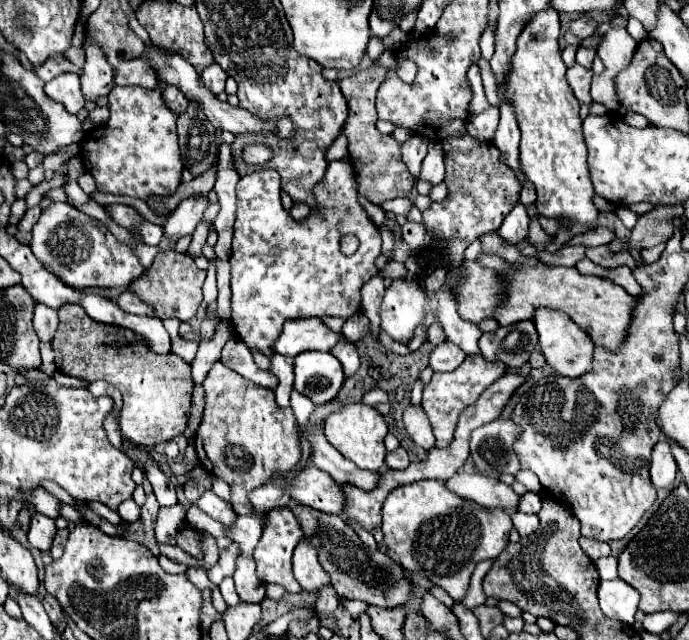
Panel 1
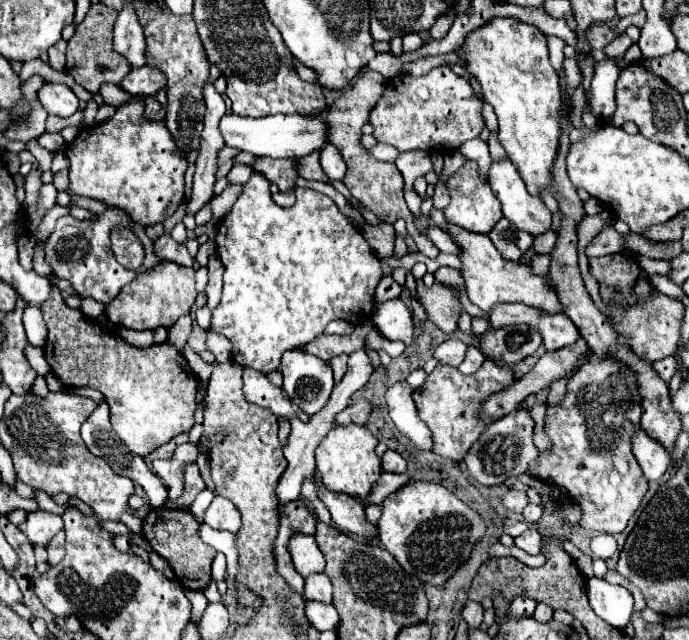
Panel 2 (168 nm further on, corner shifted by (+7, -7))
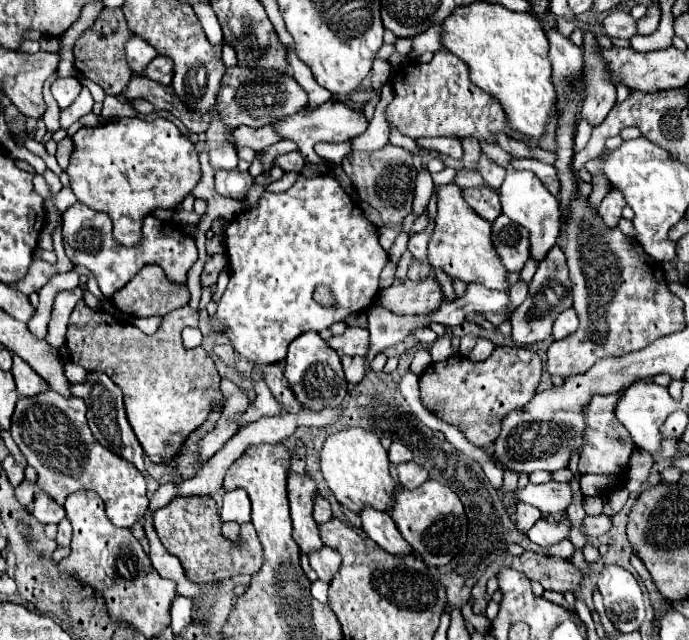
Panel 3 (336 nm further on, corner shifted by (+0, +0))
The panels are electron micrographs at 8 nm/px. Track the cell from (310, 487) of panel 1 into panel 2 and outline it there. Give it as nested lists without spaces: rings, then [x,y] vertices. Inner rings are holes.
[[[327,486],[317,488],[319,500],[327,506],[327,510],[331,512],[333,522],[343,530],[343,532],[353,532],[353,534],[361,534],[361,536],[375,536],[375,526],[367,522],[365,512],[361,510],[361,504],[341,492],[333,492]]]

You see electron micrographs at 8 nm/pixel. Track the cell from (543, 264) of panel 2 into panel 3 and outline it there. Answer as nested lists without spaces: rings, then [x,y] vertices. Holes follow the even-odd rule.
[[[517,282],[510,288],[509,295],[511,302],[509,306],[510,310],[509,315],[511,315],[516,310],[516,308],[519,307],[526,299],[528,295],[528,287],[529,287],[528,283]]]

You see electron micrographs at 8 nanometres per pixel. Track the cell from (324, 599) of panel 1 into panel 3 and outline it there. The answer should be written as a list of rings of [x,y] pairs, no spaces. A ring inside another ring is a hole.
[[[320,547],[308,555],[310,567],[318,573],[318,577],[326,583],[332,581],[332,575],[340,569],[340,553],[332,547]]]

